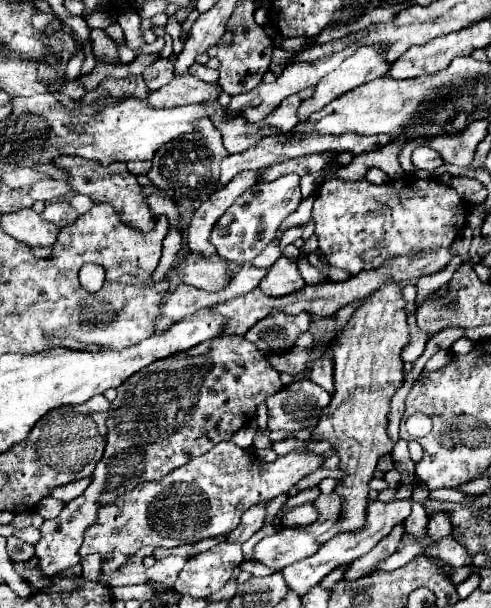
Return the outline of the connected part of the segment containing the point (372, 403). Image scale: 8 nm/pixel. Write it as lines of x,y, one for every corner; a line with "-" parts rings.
388,281
382,285
382,289
376,289
370,293
362,305
356,307
354,315
346,323
344,331
338,333
338,337
332,343
334,349
334,381
336,381
336,391
332,395
330,405
324,409
320,415
320,423
314,427
312,437
318,439
328,439
334,447
336,453
340,455
340,469
348,473
346,479
342,479
336,487
340,497
344,499
344,511
342,511
342,527
340,531
358,531
364,527
364,515
366,515
366,505
368,505
368,481
372,479
372,473
376,469
376,463
382,455
392,451
392,441
386,435
386,423
388,423
388,411
390,411
390,401
394,393
404,385
404,361
400,359
402,349
410,343
410,329
406,323
406,301
402,297
402,285
396,281

